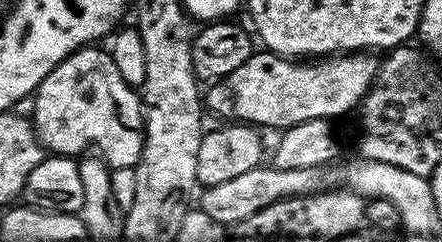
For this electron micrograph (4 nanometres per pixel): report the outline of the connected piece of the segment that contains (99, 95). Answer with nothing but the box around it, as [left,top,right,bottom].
[33,47,143,169]

